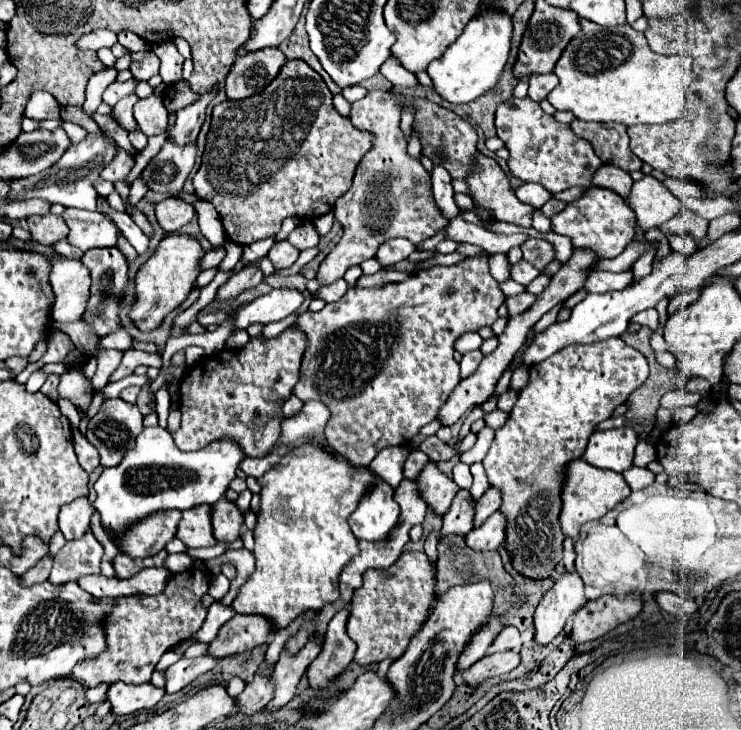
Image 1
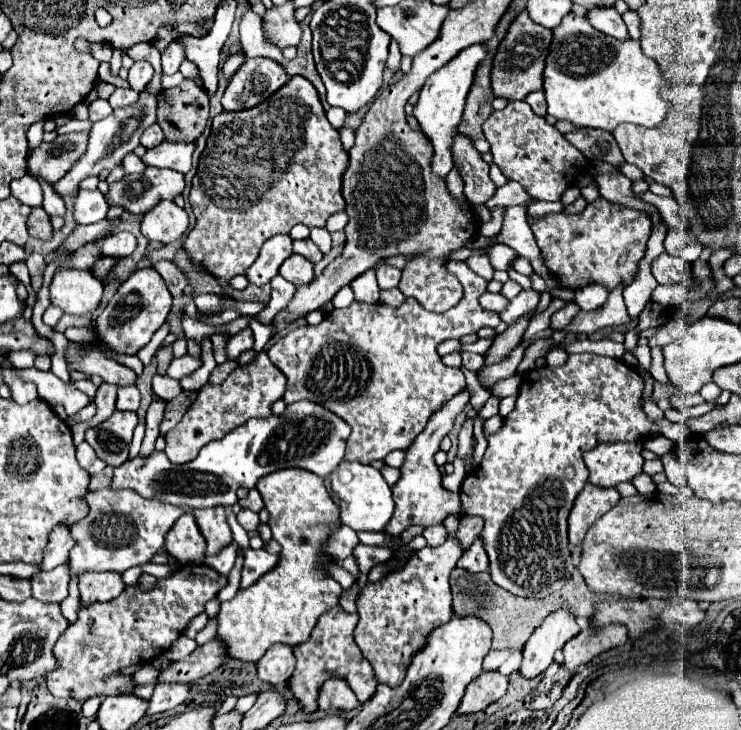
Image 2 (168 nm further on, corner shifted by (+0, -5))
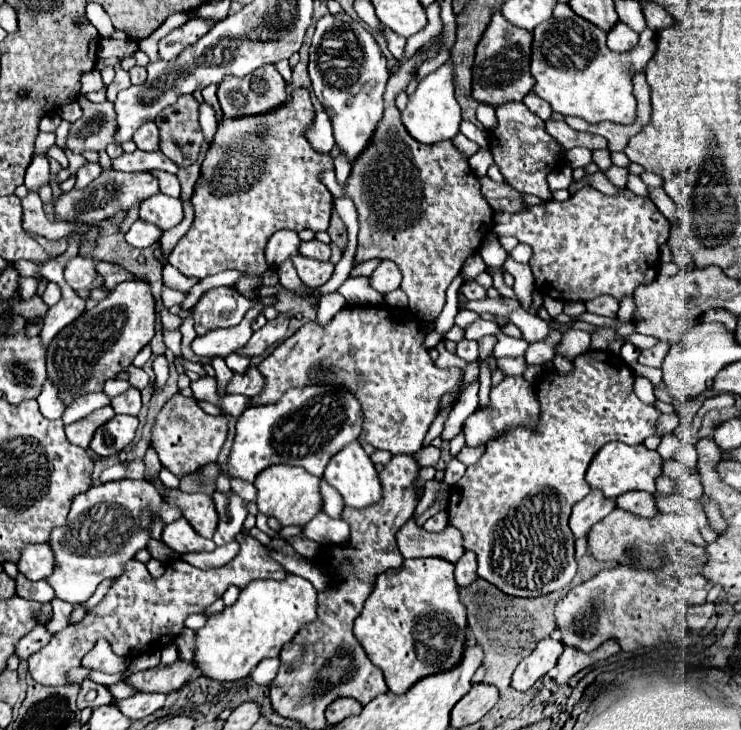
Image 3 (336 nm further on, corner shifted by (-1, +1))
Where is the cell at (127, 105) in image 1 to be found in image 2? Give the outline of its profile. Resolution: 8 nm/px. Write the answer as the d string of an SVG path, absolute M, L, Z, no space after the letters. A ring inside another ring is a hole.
M117 88L111 98L109 98L109 104L111 108L121 108L121 106L131 106L137 102L137 92L135 90L125 90L125 88Z

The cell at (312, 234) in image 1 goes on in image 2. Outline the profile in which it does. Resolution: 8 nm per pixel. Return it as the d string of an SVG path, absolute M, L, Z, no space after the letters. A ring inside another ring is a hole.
M307 238L307 240L295 240L295 242L293 242L293 252L305 256L305 258L311 260L313 264L317 264L317 262L323 258L323 252L321 252L309 238Z

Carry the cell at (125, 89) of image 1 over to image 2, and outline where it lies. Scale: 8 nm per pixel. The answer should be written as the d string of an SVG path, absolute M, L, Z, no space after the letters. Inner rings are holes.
M99 98L99 100L93 100L91 106L89 106L89 120L91 120L91 122L97 122L97 120L109 116L111 110L113 110L113 108L109 106L107 100L101 100L101 98Z

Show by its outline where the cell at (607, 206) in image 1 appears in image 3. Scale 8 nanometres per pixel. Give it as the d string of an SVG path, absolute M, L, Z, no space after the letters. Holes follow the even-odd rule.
M584 186L566 202L546 200L516 214L496 214L492 230L496 234L514 236L520 242L532 246L534 254L530 260L530 268L534 272L536 290L540 294L558 298L562 302L588 302L600 294L612 294L614 298L622 300L624 296L632 296L636 286L650 282L658 274L660 246L668 240L670 222L662 216L652 200L636 196L630 190L622 190L622 194L618 196L606 196L592 186Z

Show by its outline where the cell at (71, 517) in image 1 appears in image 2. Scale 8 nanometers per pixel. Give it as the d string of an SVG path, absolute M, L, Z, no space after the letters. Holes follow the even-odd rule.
M57 526L51 534L49 534L49 542L45 546L45 554L43 554L43 562L39 564L39 570L53 570L61 564L67 562L69 558L69 550L73 548L73 538L67 526Z

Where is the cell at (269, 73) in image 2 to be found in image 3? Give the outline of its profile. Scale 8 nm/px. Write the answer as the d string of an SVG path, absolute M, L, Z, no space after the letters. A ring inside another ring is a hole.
M274 64L260 66L244 78L226 76L218 86L218 102L224 116L250 116L258 112L268 112L270 108L276 108L278 104L284 104L286 100L288 100L288 86Z

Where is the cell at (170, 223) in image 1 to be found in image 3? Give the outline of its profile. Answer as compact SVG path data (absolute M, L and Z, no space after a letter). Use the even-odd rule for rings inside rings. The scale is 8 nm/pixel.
M166 194L152 196L140 204L140 218L148 224L158 226L162 232L174 228L184 218L184 208L180 198L170 198Z

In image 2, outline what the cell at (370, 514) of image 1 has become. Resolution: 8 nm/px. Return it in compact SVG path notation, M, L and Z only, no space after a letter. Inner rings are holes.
M341 462L333 474L325 478L325 484L331 486L335 502L341 510L341 522L351 526L355 532L357 530L369 530L369 532L381 532L387 522L393 516L393 498L391 498L391 488L381 476L379 470L375 470L369 464L359 464L359 462Z

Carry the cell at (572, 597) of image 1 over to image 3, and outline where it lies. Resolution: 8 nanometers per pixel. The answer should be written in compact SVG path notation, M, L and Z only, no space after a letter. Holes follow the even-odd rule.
M544 638L536 644L532 654L522 658L522 662L516 666L512 674L512 686L516 690L528 690L538 678L548 674L554 666L560 654L564 652L564 644L560 638Z

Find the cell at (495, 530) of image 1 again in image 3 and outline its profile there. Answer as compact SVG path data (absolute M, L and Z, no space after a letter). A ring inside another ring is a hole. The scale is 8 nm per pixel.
M466 550L464 556L456 562L456 572L454 572L454 576L456 576L456 584L458 584L458 586L466 586L466 584L470 584L470 580L476 578L476 566L478 566L478 562L476 562L474 552Z

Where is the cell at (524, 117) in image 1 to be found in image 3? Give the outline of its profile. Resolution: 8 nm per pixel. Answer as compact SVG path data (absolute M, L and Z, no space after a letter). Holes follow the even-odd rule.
M506 102L498 106L496 118L498 126L492 130L490 152L508 184L518 192L552 200L552 190L548 188L546 176L566 164L566 148L562 148L562 144L558 144L558 140L546 132L546 122L530 112L524 102Z

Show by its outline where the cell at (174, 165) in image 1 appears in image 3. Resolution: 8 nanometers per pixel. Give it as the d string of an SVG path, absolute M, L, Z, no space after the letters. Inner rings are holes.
M110 170L110 172L102 172L100 178L94 180L94 184L90 184L90 188L86 188L86 190L72 188L70 192L62 194L54 204L54 212L60 220L70 220L70 216L78 216L78 220L92 224L92 222L106 220L106 218L114 216L116 212L128 212L136 202L144 202L146 198L150 198L158 192L160 192L158 180L150 172Z

